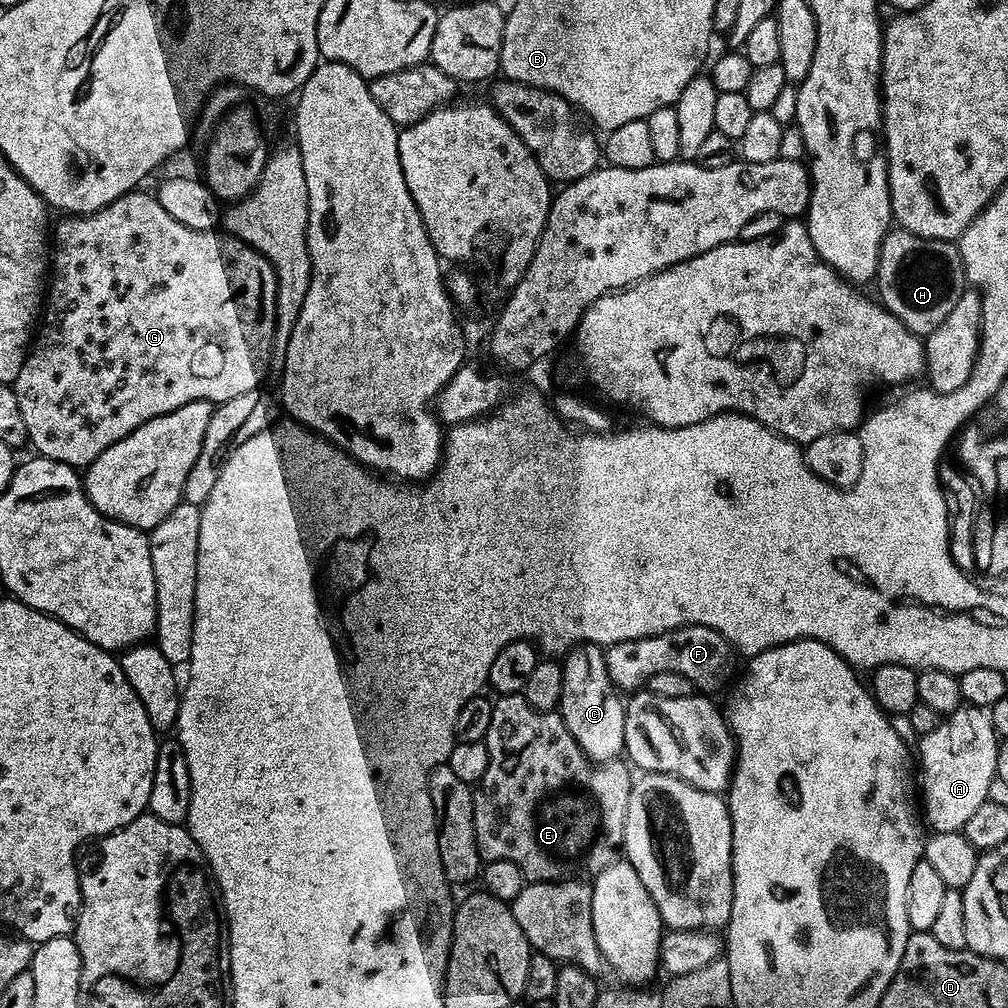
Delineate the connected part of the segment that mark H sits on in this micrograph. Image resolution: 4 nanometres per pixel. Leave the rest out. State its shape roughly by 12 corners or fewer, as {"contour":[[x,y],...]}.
{"contour":[[889,230],[874,288],[929,336],[966,291],[960,249]]}

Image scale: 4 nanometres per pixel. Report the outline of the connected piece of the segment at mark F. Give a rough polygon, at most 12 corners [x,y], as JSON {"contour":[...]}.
{"contour":[[701,624],[607,645],[612,687],[662,670],[701,693],[729,687],[737,659]]}

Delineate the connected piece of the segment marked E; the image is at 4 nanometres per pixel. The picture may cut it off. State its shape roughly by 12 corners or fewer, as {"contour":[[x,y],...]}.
{"contour":[[493,703],[481,861],[558,880],[623,845],[633,769],[559,711]]}

